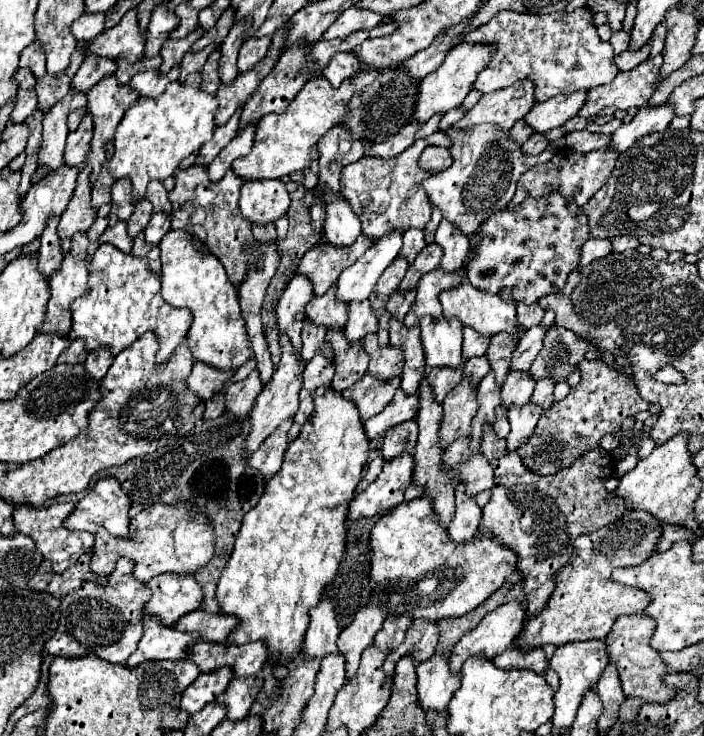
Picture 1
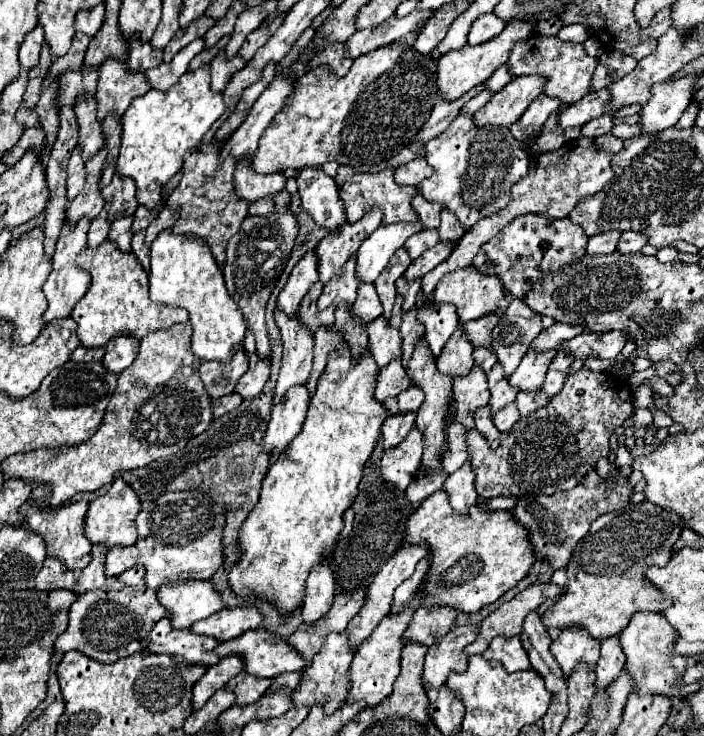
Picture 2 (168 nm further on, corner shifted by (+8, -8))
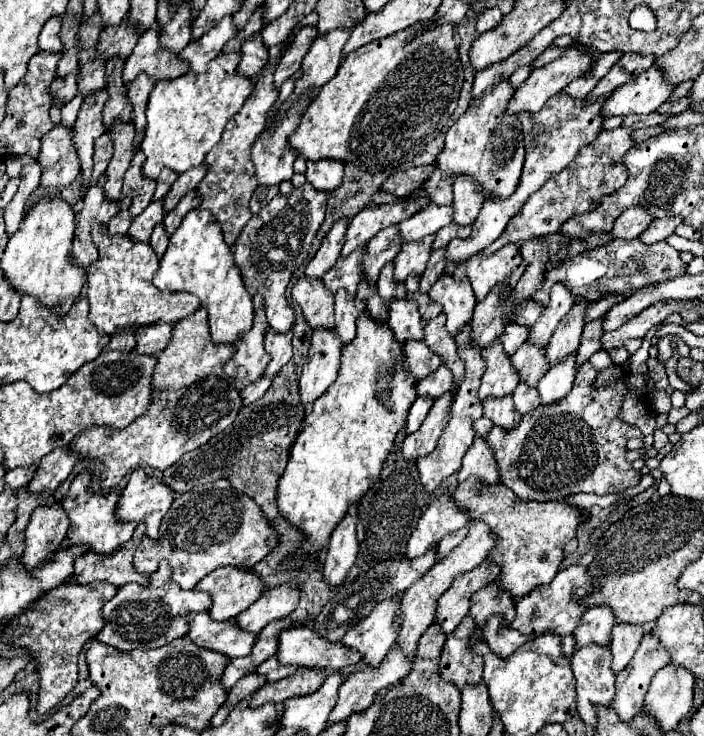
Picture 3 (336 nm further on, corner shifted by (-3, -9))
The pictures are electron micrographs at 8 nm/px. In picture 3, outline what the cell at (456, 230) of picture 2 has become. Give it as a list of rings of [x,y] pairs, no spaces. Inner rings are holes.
[[[459,174],[459,176],[455,176],[453,194],[455,194],[455,200],[453,200],[453,208],[455,208],[453,222],[457,222],[459,226],[473,224],[477,214],[479,214],[479,210],[481,210],[481,206],[483,206],[483,200],[485,200],[481,184],[471,176]]]

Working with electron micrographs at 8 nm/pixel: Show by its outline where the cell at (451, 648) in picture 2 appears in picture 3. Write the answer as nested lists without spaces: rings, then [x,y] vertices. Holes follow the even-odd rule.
[[[497,580],[491,582],[491,584],[487,584],[485,588],[481,588],[477,592],[477,596],[471,598],[471,602],[473,604],[471,604],[469,612],[477,620],[477,628],[475,628],[473,640],[481,638],[481,628],[487,622],[489,616],[503,614],[507,624],[511,624],[513,618],[515,618],[515,600],[513,600],[513,596],[511,596],[509,590],[501,588],[501,584],[497,584]]]

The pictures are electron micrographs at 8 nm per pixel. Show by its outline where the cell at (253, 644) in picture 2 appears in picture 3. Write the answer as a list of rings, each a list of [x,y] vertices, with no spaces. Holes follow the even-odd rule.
[[[309,626],[283,630],[279,636],[281,664],[297,664],[307,668],[339,670],[361,662],[363,654],[343,646],[343,642],[329,642]]]

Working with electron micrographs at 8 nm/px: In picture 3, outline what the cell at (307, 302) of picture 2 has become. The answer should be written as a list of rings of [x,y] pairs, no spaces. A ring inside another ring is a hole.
[[[367,246],[357,248],[349,256],[339,256],[333,268],[329,268],[323,276],[325,286],[335,294],[339,288],[347,288],[351,294],[355,294],[357,284],[363,276],[363,256],[367,252]]]

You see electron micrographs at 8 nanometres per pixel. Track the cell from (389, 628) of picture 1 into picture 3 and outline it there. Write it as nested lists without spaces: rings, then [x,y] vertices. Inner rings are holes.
[[[463,526],[463,528],[459,528],[453,534],[449,534],[449,536],[443,536],[441,538],[441,542],[439,542],[439,556],[437,556],[437,560],[443,560],[443,556],[447,556],[447,552],[451,552],[469,531],[469,526]]]

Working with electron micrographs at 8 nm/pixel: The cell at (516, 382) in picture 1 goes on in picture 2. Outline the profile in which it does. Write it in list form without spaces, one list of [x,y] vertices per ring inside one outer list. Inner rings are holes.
[[[528,351],[524,359],[520,361],[520,365],[516,367],[516,371],[508,377],[510,387],[524,391],[524,393],[538,391],[544,383],[544,375],[552,359],[554,359],[554,351],[546,351],[546,353]]]

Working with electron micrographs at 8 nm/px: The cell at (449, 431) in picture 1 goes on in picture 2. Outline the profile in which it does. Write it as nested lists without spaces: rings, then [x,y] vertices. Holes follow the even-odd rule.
[[[472,367],[468,377],[454,379],[454,405],[456,405],[456,423],[462,423],[468,431],[474,429],[474,411],[488,405],[488,383],[480,367]]]

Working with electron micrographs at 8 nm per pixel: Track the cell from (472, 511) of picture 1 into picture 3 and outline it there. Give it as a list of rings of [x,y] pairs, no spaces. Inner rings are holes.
[[[475,436],[473,446],[467,450],[467,454],[463,458],[463,466],[457,472],[459,482],[463,482],[469,476],[479,476],[487,484],[497,484],[499,482],[497,460],[493,456],[491,446],[481,436]]]

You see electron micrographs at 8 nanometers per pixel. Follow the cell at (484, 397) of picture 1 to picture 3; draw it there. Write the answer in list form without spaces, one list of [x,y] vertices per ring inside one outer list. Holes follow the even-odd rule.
[[[529,342],[521,344],[521,348],[513,354],[513,366],[519,370],[521,382],[537,386],[537,382],[549,370],[545,346],[537,346],[537,344],[529,344]]]

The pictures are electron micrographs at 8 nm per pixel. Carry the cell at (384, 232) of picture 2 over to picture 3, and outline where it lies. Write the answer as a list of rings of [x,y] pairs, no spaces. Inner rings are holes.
[[[429,202],[423,210],[413,214],[411,218],[403,220],[399,224],[399,232],[403,242],[411,240],[423,240],[429,234],[435,234],[445,224],[453,222],[453,208],[451,206],[437,206]]]

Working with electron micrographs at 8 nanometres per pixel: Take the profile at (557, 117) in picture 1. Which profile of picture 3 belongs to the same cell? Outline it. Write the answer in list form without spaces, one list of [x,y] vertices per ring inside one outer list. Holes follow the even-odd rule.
[[[651,66],[647,72],[635,76],[625,86],[617,88],[607,98],[605,116],[627,116],[627,114],[651,114],[657,110],[675,90],[675,84],[669,84],[663,78],[661,68]]]

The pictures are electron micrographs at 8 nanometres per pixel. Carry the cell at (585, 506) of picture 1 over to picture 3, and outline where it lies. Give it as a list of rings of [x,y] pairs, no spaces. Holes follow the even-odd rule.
[[[487,396],[483,400],[483,408],[485,408],[485,416],[493,420],[493,424],[503,426],[503,428],[511,428],[517,426],[521,416],[513,406],[513,396]]]

